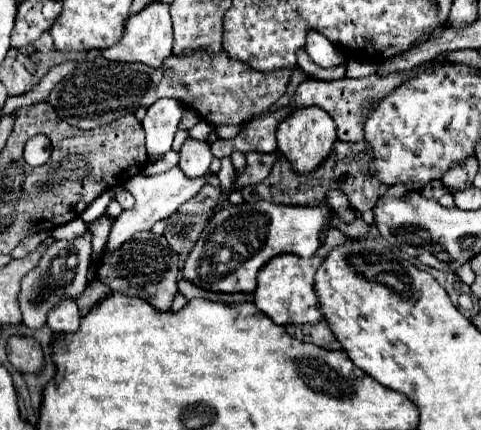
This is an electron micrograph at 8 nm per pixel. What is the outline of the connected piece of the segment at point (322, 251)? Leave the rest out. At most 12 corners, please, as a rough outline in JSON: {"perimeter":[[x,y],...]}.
{"perimeter":[[330,229],[316,255],[325,258],[334,247],[350,240],[337,229]]}

